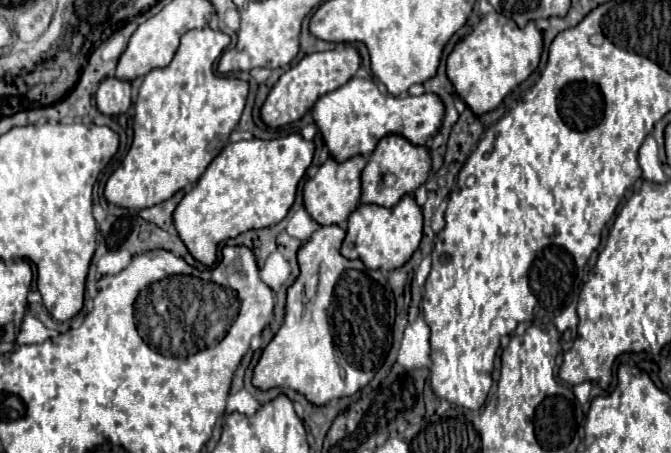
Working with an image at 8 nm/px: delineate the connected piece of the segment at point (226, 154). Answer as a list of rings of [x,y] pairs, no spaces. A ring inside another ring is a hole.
[[[298,133],[272,141],[250,139],[226,145],[174,211],[174,227],[194,259],[212,267],[218,257],[218,245],[226,239],[280,223],[294,203],[298,183],[312,157],[314,143]]]

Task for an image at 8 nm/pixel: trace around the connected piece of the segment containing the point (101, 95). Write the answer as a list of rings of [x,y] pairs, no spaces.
[[[108,77],[100,83],[94,99],[96,99],[96,107],[104,115],[126,113],[128,107],[132,105],[130,83],[122,81],[122,79],[116,79],[116,77]]]

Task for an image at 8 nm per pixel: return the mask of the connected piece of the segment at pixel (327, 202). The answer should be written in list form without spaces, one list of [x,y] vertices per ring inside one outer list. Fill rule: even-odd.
[[[356,155],[344,163],[338,163],[336,159],[326,159],[314,179],[308,179],[302,189],[304,207],[316,219],[320,225],[340,225],[350,217],[350,213],[360,205],[360,173],[366,167],[366,159],[362,155]]]

